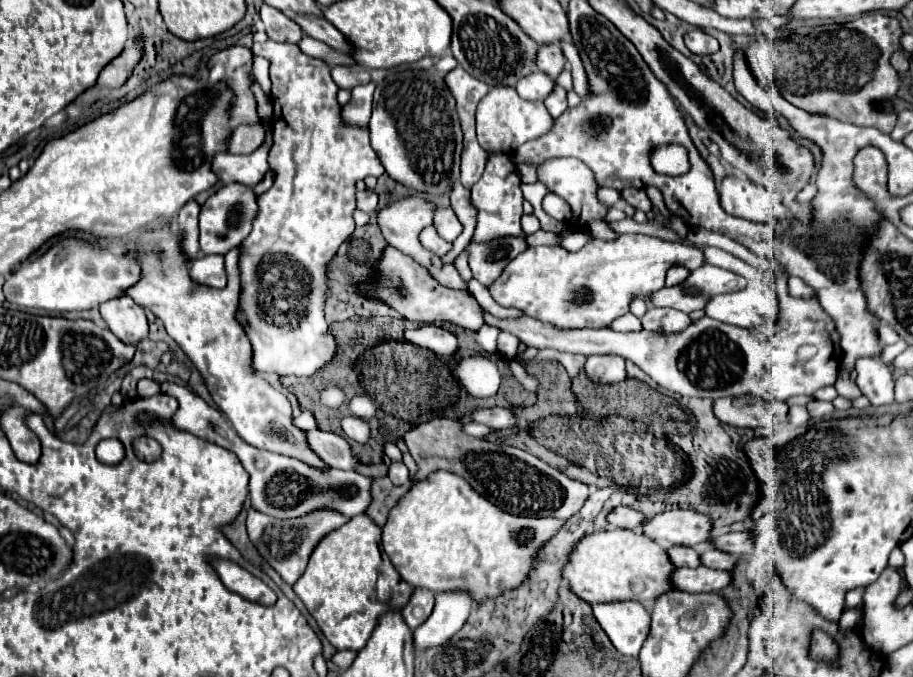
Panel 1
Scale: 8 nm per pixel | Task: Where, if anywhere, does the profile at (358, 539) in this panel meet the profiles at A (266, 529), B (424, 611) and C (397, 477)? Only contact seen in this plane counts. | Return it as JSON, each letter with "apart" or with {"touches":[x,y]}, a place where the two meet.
{"A":{"touches":[315,548]},"B":{"touches":[408,601]},"C":"apart"}

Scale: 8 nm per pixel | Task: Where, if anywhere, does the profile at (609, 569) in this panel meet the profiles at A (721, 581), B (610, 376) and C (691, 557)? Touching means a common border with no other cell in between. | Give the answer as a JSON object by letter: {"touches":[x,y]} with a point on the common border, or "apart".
{"A":{"touches":[670,578]},"B":"apart","C":{"touches":[670,559]}}

